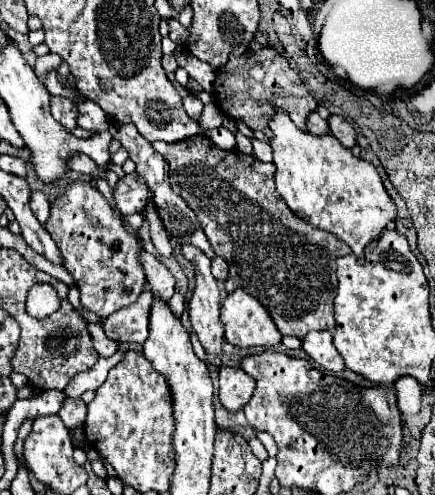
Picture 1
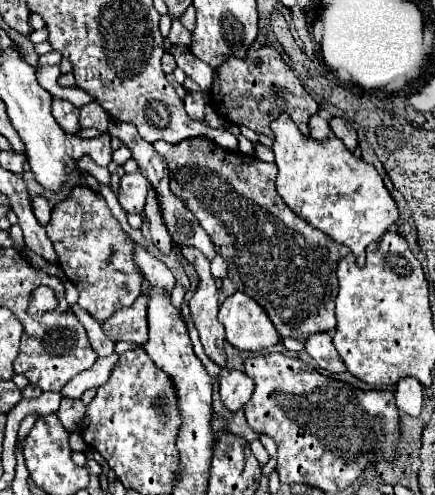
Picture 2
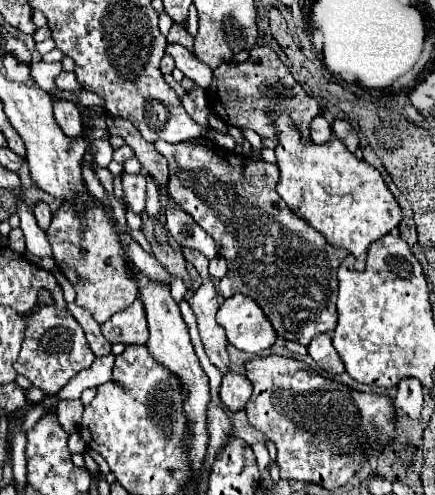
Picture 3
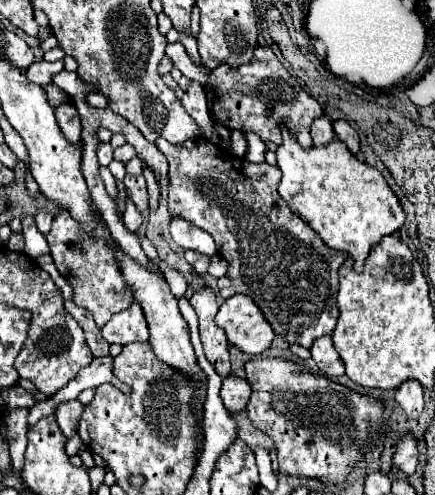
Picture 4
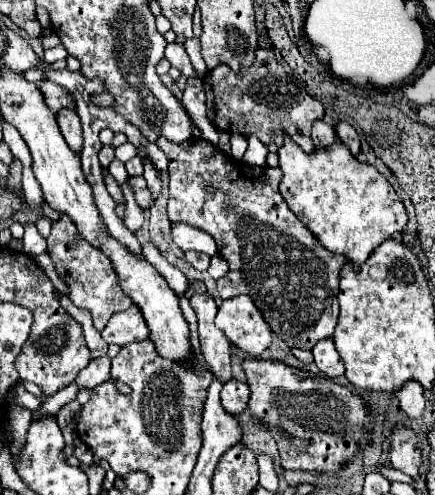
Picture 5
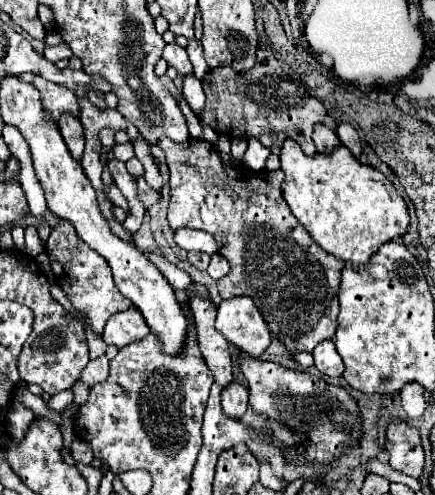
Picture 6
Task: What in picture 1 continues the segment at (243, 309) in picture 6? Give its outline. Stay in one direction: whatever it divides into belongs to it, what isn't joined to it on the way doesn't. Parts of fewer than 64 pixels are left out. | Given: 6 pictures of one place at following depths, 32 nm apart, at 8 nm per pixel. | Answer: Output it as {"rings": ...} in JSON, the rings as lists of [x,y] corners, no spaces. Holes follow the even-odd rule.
{"rings":[[[242,288],[228,294],[222,304],[220,320],[226,328],[224,338],[234,346],[270,348],[282,342],[282,334],[278,332],[272,316]]]}

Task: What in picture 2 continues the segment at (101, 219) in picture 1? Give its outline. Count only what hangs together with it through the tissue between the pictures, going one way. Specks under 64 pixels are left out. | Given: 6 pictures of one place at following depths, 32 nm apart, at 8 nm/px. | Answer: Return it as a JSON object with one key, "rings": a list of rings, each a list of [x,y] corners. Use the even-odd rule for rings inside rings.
{"rings":[[[76,184],[70,194],[52,208],[46,232],[60,254],[62,270],[80,292],[78,306],[88,310],[98,322],[108,320],[116,310],[130,306],[140,296],[144,276],[134,262],[136,242],[122,230],[98,192],[86,184]]]}

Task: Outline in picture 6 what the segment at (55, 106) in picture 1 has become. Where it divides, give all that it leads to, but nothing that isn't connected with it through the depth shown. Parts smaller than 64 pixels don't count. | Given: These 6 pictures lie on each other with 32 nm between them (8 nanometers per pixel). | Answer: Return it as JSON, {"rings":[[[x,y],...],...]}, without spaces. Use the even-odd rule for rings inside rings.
{"rings":[[[64,112],[58,120],[58,128],[60,134],[68,146],[68,150],[72,152],[72,156],[76,156],[76,160],[80,160],[82,152],[84,152],[84,132],[82,132],[82,124],[78,120],[78,116],[70,116],[68,112]]]}

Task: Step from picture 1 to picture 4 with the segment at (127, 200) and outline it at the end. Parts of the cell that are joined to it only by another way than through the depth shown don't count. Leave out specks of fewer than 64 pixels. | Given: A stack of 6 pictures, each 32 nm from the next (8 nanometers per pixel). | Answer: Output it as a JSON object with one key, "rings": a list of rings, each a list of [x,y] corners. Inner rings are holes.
{"rings":[[[126,174],[124,176],[124,188],[126,188],[126,194],[128,198],[134,202],[136,210],[140,212],[146,212],[148,210],[148,194],[146,194],[146,180],[144,176],[130,176]]]}

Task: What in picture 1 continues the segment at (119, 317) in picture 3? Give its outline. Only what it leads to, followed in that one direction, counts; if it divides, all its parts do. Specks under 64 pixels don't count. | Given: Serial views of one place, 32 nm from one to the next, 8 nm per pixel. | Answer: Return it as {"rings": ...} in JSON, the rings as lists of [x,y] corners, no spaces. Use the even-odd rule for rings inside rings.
{"rings":[[[144,290],[134,304],[116,310],[112,316],[108,316],[108,320],[104,322],[104,332],[112,340],[142,344],[148,338],[150,306],[152,306],[152,292]]]}

